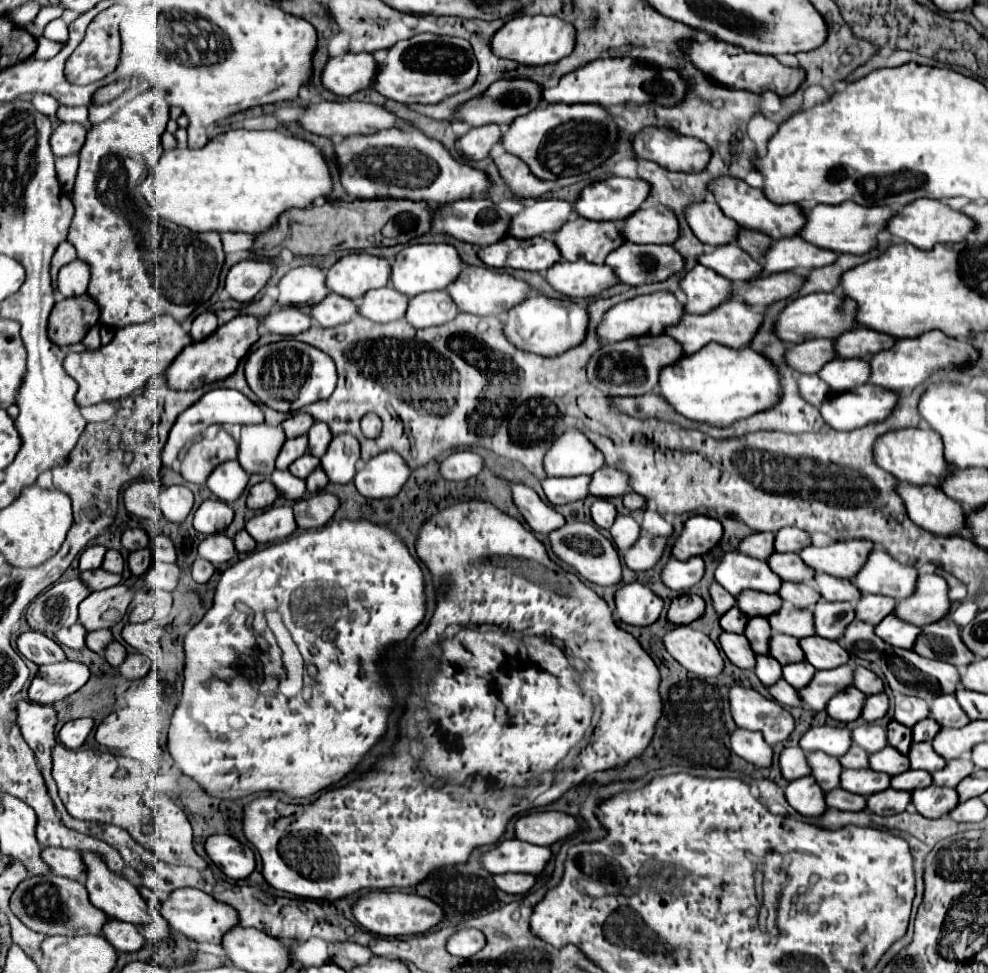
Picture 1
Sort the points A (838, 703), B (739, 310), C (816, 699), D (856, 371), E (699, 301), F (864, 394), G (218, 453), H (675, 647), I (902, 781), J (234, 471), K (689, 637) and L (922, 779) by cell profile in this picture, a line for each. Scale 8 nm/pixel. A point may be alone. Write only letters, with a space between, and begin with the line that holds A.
A
B
C
D
E
F
G
H K
I L
J

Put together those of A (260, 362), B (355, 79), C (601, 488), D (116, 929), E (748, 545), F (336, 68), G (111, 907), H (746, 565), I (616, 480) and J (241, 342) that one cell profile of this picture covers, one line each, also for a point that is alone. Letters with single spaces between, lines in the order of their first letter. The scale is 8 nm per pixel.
A
B F
C I
D
E
G
H
J

